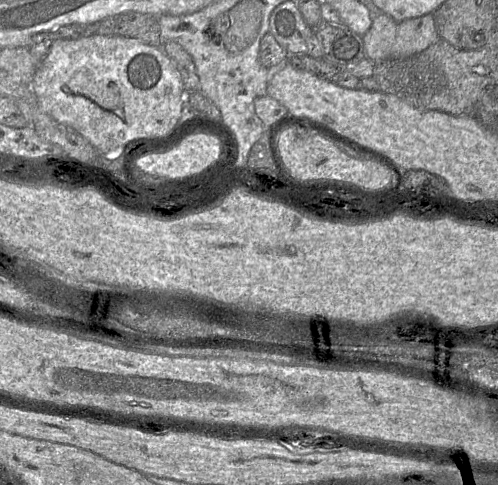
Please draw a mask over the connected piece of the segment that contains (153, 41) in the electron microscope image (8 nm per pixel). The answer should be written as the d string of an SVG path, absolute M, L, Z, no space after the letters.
M125 12L115 17L109 17L109 18L115 19L115 34L117 36L129 37L129 38L141 40L146 44L149 44L154 47L161 47L161 31L158 24L158 16L149 13Z

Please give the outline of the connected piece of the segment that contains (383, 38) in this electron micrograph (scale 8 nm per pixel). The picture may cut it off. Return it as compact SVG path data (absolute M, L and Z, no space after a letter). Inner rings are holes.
M382 14L373 19L370 29L362 37L365 57L373 61L406 59L420 54L439 39L441 38L433 14L425 14L403 21L396 21L389 15Z

